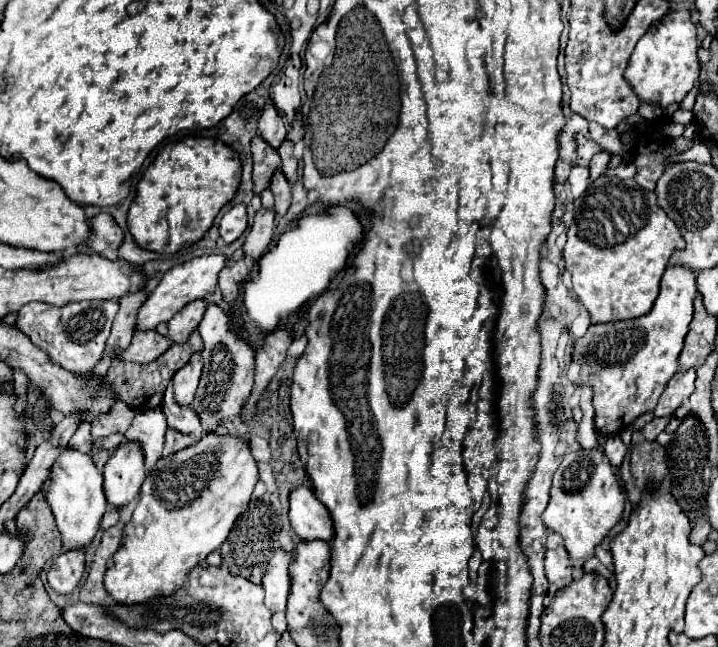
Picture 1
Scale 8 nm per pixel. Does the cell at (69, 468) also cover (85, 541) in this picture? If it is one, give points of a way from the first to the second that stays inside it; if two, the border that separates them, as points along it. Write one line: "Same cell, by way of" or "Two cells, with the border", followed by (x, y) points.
Same cell, by way of (77, 483)

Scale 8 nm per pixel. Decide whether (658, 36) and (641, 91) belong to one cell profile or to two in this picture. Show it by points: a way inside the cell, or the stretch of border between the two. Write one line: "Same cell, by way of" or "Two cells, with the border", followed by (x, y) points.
Same cell, by way of (661, 53)

